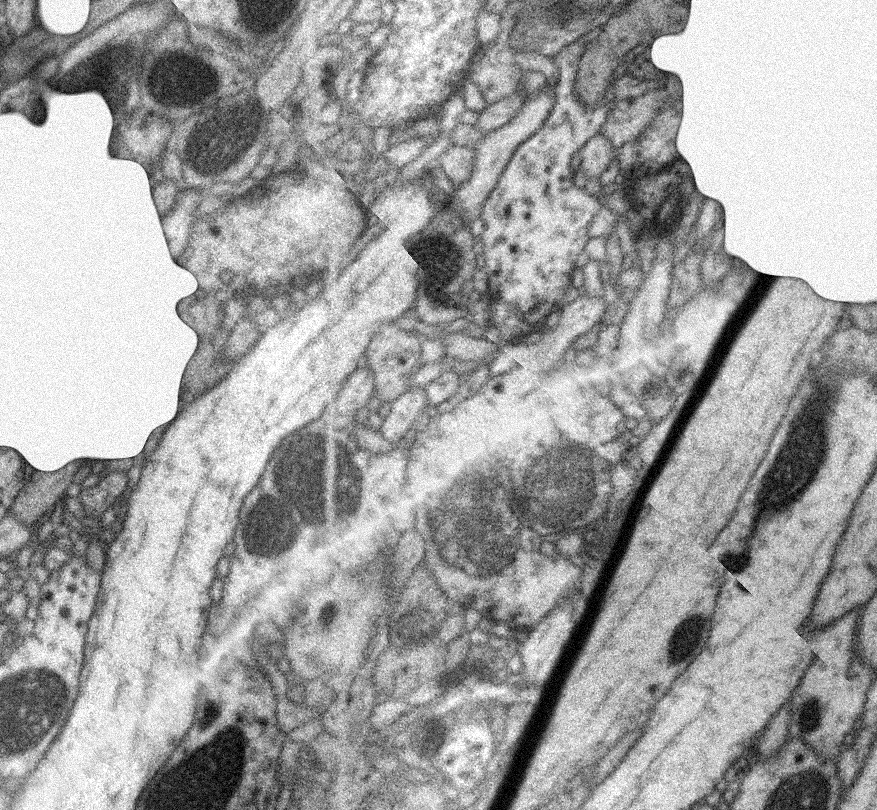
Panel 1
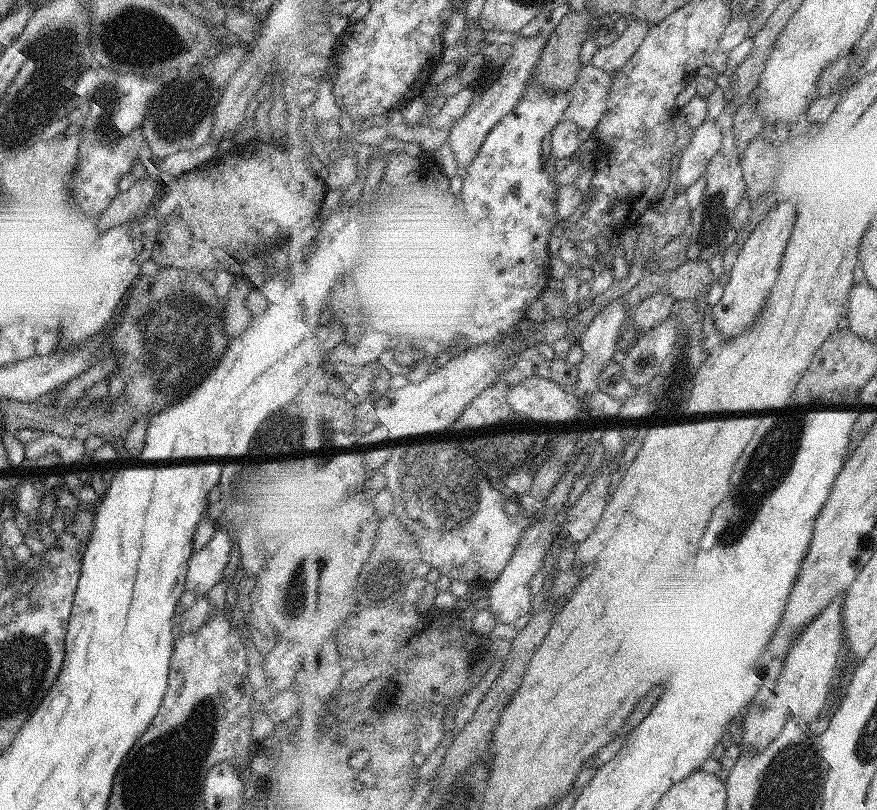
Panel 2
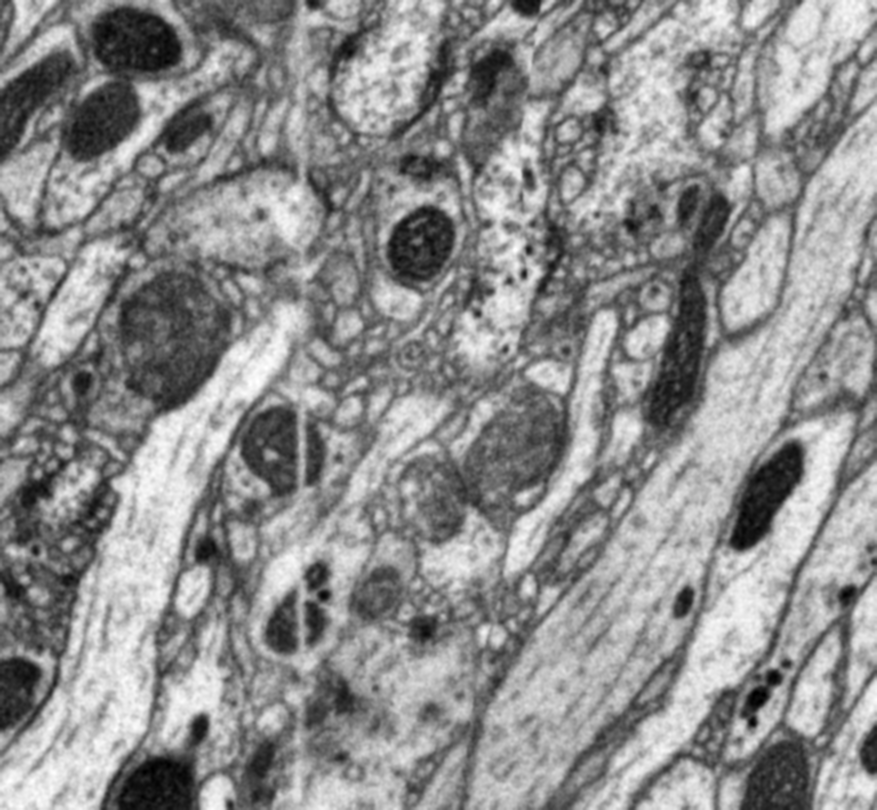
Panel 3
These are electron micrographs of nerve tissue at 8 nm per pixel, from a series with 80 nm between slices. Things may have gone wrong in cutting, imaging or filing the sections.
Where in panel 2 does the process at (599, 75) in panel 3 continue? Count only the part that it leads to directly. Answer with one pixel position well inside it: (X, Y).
(588, 104)

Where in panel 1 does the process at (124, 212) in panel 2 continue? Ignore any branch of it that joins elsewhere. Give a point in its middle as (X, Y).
(164, 194)

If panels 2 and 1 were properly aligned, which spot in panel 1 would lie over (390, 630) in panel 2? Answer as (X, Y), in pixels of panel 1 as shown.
(425, 672)

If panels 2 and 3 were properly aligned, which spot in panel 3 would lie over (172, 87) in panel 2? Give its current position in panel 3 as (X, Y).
(179, 99)

